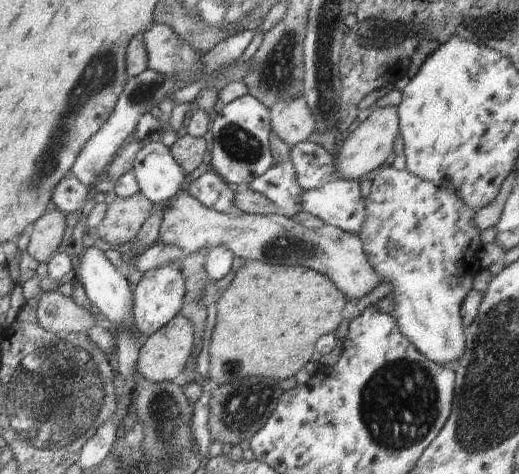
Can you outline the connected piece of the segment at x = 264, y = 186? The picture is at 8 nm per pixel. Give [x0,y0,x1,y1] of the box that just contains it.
[244,161,304,218]

